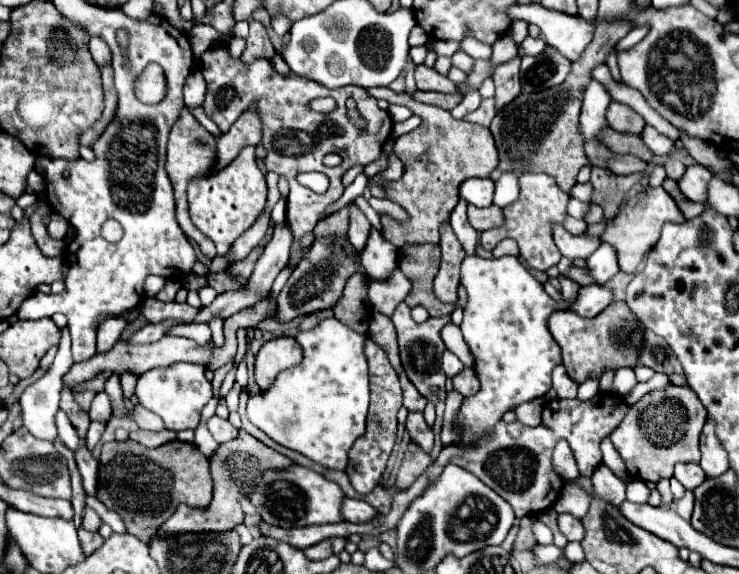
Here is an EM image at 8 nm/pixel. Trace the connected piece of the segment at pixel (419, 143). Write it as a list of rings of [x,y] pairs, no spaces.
[[[373,87],[373,89],[367,89],[367,93],[375,99],[385,99],[389,103],[405,105],[423,119],[415,131],[395,141],[395,155],[403,163],[403,177],[399,181],[385,181],[379,175],[371,177],[373,183],[385,187],[385,199],[401,205],[409,213],[407,223],[399,223],[391,215],[381,215],[383,235],[397,249],[405,245],[423,245],[423,243],[439,245],[439,227],[449,221],[459,201],[457,183],[469,177],[489,177],[489,173],[499,163],[497,149],[493,145],[493,135],[489,135],[489,129],[481,125],[453,119],[451,113],[441,107],[413,103],[411,95],[407,93],[395,93],[387,87],[385,89]]]

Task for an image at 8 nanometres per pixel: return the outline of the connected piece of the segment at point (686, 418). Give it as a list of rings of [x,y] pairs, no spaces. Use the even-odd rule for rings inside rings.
[[[667,385],[665,389],[645,393],[635,405],[631,405],[621,425],[613,431],[611,441],[619,451],[621,459],[625,461],[625,467],[631,477],[657,483],[663,477],[667,479],[673,477],[673,465],[679,461],[699,463],[701,459],[699,437],[705,421],[707,421],[705,407],[701,407],[701,401],[697,399],[697,395],[693,395],[693,391],[689,391],[689,387]],[[647,435],[655,435],[657,439],[667,437],[667,439],[679,439],[679,441],[657,443],[657,441],[651,441],[651,437]]]

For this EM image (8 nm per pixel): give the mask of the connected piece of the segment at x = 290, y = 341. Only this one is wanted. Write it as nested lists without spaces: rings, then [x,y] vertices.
[[[293,337],[271,339],[255,357],[255,381],[265,389],[283,369],[295,367],[297,363],[301,363],[301,347]]]

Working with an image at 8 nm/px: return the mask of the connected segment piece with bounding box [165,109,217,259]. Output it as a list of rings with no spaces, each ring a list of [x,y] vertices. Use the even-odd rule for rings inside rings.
[[[183,109],[179,119],[175,121],[171,133],[169,133],[169,143],[167,143],[167,161],[165,161],[165,171],[171,179],[171,185],[173,185],[173,193],[175,193],[175,213],[177,213],[177,223],[179,227],[183,229],[183,233],[187,235],[187,239],[191,243],[197,243],[201,253],[209,259],[213,259],[217,255],[215,251],[215,245],[213,241],[203,235],[201,231],[197,231],[197,227],[191,223],[189,219],[189,211],[187,211],[187,199],[185,199],[185,187],[189,183],[189,179],[193,177],[209,177],[213,173],[213,165],[215,165],[215,149],[217,149],[217,141],[215,137],[205,131],[197,121],[195,117],[189,113],[189,109]]]

